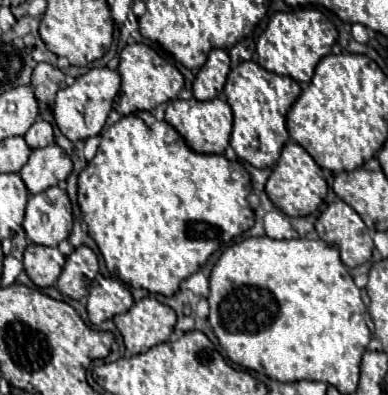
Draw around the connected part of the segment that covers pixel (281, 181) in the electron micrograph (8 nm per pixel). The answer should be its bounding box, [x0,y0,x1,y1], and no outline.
[265,143,327,217]

